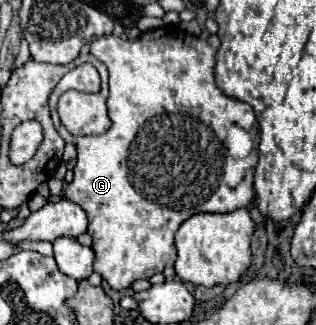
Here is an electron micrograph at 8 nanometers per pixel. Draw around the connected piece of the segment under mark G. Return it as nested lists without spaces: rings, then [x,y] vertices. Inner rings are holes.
[[[157,28],[157,30],[149,30],[145,34],[141,34],[139,40],[135,42],[129,42],[129,40],[121,40],[117,36],[101,36],[101,38],[95,38],[93,44],[91,44],[91,54],[95,54],[109,70],[109,100],[107,100],[107,106],[109,106],[109,118],[113,122],[113,126],[101,134],[101,136],[69,136],[67,128],[61,124],[59,116],[57,116],[57,100],[61,96],[61,88],[57,84],[57,88],[51,92],[51,98],[49,98],[49,106],[51,106],[51,118],[55,122],[55,128],[57,132],[63,136],[65,142],[75,142],[77,144],[77,164],[75,164],[75,176],[73,176],[73,182],[67,184],[63,196],[69,198],[71,202],[79,204],[87,216],[89,216],[89,228],[87,232],[91,234],[93,238],[93,252],[95,252],[95,264],[93,264],[93,270],[97,274],[101,274],[103,280],[107,280],[107,284],[117,290],[117,292],[123,292],[123,290],[129,290],[131,284],[135,280],[141,280],[141,278],[151,278],[153,274],[157,272],[163,272],[165,266],[173,266],[175,258],[177,258],[177,250],[173,246],[173,238],[175,238],[175,232],[177,228],[193,214],[197,212],[233,212],[237,208],[243,208],[243,206],[249,206],[251,200],[255,198],[255,190],[253,190],[253,170],[255,170],[255,164],[257,164],[257,150],[251,152],[249,158],[245,160],[235,160],[231,158],[229,154],[225,156],[225,148],[223,148],[223,140],[225,140],[225,128],[229,126],[241,126],[245,130],[251,130],[253,128],[253,136],[259,134],[259,124],[257,124],[257,118],[255,118],[255,112],[253,108],[247,104],[247,102],[241,102],[241,100],[235,100],[231,96],[225,96],[223,90],[215,84],[215,54],[219,50],[219,38],[217,36],[209,36],[209,40],[199,40],[195,36],[189,36],[185,34],[185,30],[181,28]],[[205,118],[229,118],[227,124],[223,122],[221,126],[215,126],[215,122],[207,122],[209,128],[223,128],[223,132],[209,132],[207,130],[207,138],[205,138]],[[205,144],[207,144],[207,170],[209,170],[209,176],[211,176],[211,182],[213,184],[205,184]]]

